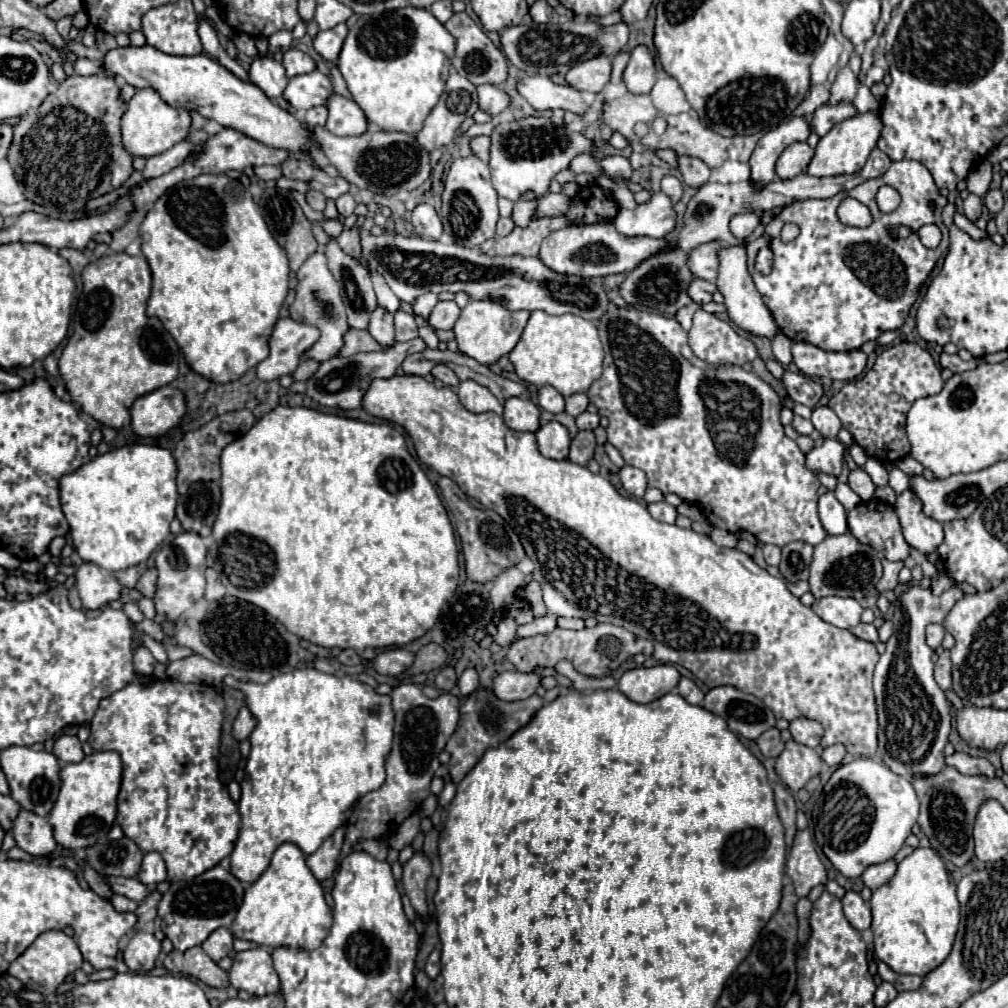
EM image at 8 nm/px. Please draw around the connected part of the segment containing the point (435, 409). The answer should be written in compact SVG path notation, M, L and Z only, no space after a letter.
M394 375L388 379L374 379L370 383L370 387L366 389L364 397L362 397L362 407L364 411L368 411L374 417L398 423L406 429L406 433L412 437L414 447L416 447L416 455L418 459L428 465L430 469L438 471L444 477L450 477L452 481L456 481L456 485L468 495L474 497L476 501L480 501L484 507L496 511L498 515L502 515L512 527L514 531L518 531L522 545L526 547L528 557L534 563L534 579L540 583L542 587L542 595L544 595L544 603L548 613L556 615L556 617L578 617L578 619L586 619L586 617L594 617L600 623L612 623L618 627L624 627L626 631L638 635L638 637L646 637L648 641L652 641L654 645L654 659L658 659L660 663L678 663L682 667L686 667L688 671L692 671L700 681L704 681L708 687L718 687L718 685L732 685L738 687L740 691L746 691L750 695L756 695L758 699L762 699L766 703L766 707L772 709L776 719L798 719L798 717L808 717L808 719L816 719L824 725L826 729L826 745L834 745L834 743L842 743L846 747L846 751L854 757L872 757L878 751L878 715L876 715L876 701L874 701L874 691L872 691L872 673L874 673L874 665L878 663L878 651L876 645L864 639L858 639L852 631L848 629L840 629L832 623L822 621L810 607L802 605L798 597L794 597L786 583L780 577L770 575L766 569L760 569L752 557L748 557L746 553L738 551L738 549L726 549L726 547L718 547L716 543L712 543L712 539L708 535L696 533L692 529L682 529L678 525L668 525L668 523L660 523L656 519L650 517L650 513L646 511L644 505L640 505L634 499L626 499L622 495L618 495L618 491L612 487L612 483L600 475L590 473L586 467L576 465L572 461L556 461L556 459L546 459L536 445L536 437L534 433L520 433L514 431L510 427L504 425L504 419L496 413L472 413L468 411L458 395L450 389L450 387L436 387L434 383L426 381L420 375Z

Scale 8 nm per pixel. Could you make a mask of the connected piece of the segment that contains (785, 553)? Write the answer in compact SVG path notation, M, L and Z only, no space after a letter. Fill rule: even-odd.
M792 541L782 547L782 561L780 561L780 573L788 581L808 579L808 567L812 563L812 551L814 547L804 541Z

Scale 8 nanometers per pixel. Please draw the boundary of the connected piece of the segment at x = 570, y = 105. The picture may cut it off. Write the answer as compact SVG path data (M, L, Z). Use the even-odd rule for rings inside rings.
M522 77L518 81L518 93L538 111L564 109L576 115L584 115L588 105L584 97L570 85L556 85L548 77Z

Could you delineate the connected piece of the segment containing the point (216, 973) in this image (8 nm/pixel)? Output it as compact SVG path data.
M192 947L184 953L174 949L164 960L164 966L168 974L180 973L180 975L186 975L186 977L196 977L210 987L226 987L228 985L228 973L222 971L204 953L202 947Z

